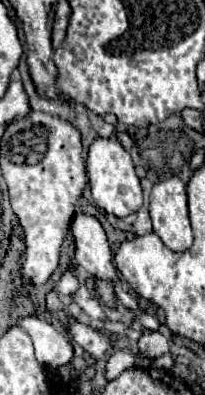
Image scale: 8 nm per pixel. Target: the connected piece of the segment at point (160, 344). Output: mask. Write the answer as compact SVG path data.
M145 330L139 338L139 352L143 352L149 358L159 358L169 352L169 342L161 332Z

